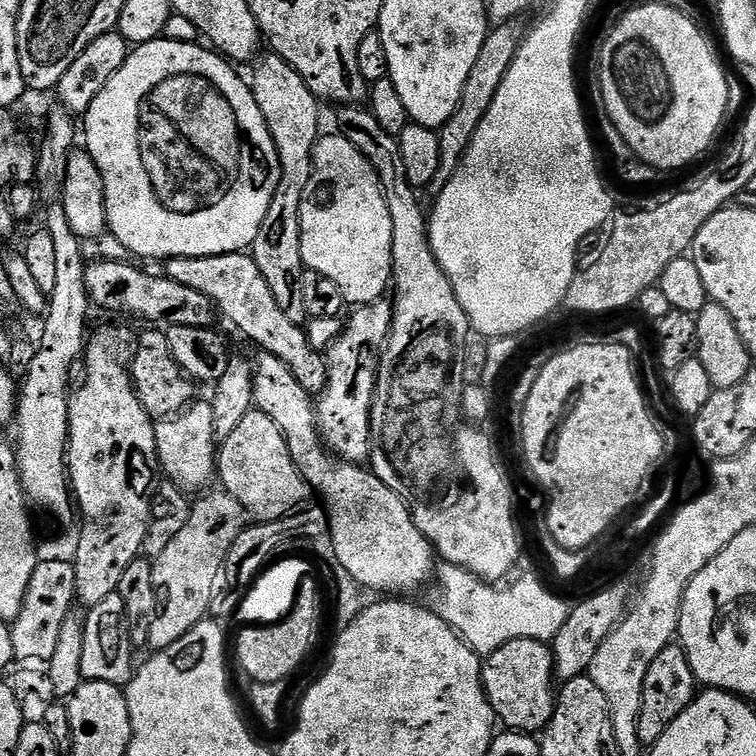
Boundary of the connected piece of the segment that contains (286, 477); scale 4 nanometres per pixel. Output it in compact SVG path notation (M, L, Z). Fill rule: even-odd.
M258 411L242 418L234 434L218 448L218 480L243 506L255 523L265 524L294 516L309 503L310 489L290 454L290 446L274 421Z

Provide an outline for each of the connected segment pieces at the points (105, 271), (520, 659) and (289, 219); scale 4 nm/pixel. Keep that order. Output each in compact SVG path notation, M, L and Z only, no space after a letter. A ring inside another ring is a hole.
M96 260L85 267L86 290L93 305L108 312L129 312L142 320L149 320L152 326L194 326L209 328L216 319L216 307L206 294L193 287L184 286L165 274L151 276L124 260Z
M522 638L514 642L506 642L494 654L483 661L482 675L484 692L492 709L496 712L497 721L505 729L525 734L536 734L548 727L556 709L558 699L554 685L554 669L552 667L552 649L543 640Z
M267 55L259 57L255 65L256 73L250 76L250 87L258 102L258 110L262 110L262 118L266 118L270 138L274 138L274 146L278 150L280 177L278 190L274 198L270 198L270 210L266 210L262 230L258 230L258 238L254 238L250 254L254 262L258 262L258 270L262 270L266 286L270 286L274 299L286 314L286 318L290 318L290 322L303 325L309 317L302 295L302 278L306 269L302 262L300 207L302 194L306 190L306 185L310 183L310 174L314 170L316 142L322 135L320 129L322 104L310 90L310 86L302 82L294 66L287 64L280 56Z

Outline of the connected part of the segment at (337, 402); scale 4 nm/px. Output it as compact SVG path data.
M388 298L375 300L373 304L366 304L355 309L356 312L341 327L340 336L327 349L328 385L319 393L315 401L316 415L320 435L327 447L341 460L364 462L370 456L370 437L372 434L372 399L376 396L376 370L378 357L384 351L384 345L392 334L392 305Z

